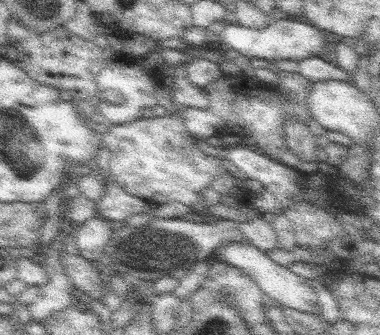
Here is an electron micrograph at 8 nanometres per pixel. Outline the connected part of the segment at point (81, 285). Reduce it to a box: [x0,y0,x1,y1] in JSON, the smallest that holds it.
[61,251,109,301]

